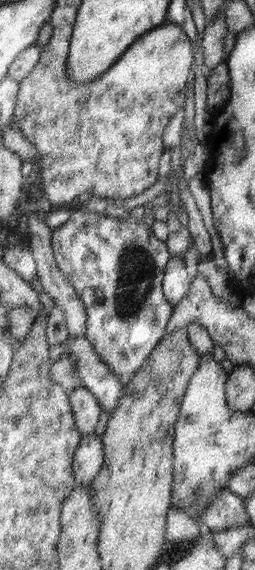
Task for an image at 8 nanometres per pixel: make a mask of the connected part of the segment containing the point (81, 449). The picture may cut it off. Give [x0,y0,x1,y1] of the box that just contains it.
[75,433,106,485]

